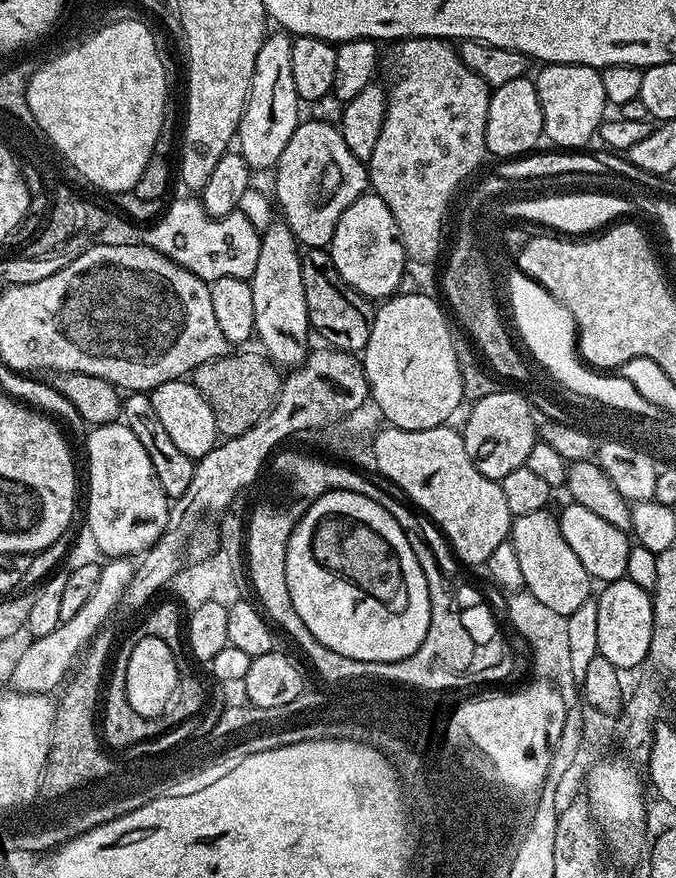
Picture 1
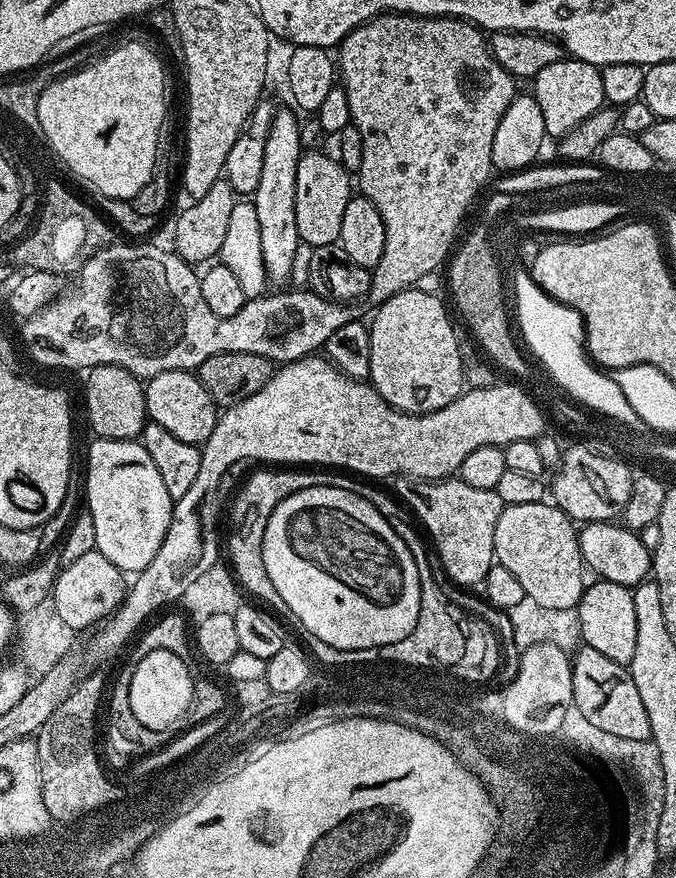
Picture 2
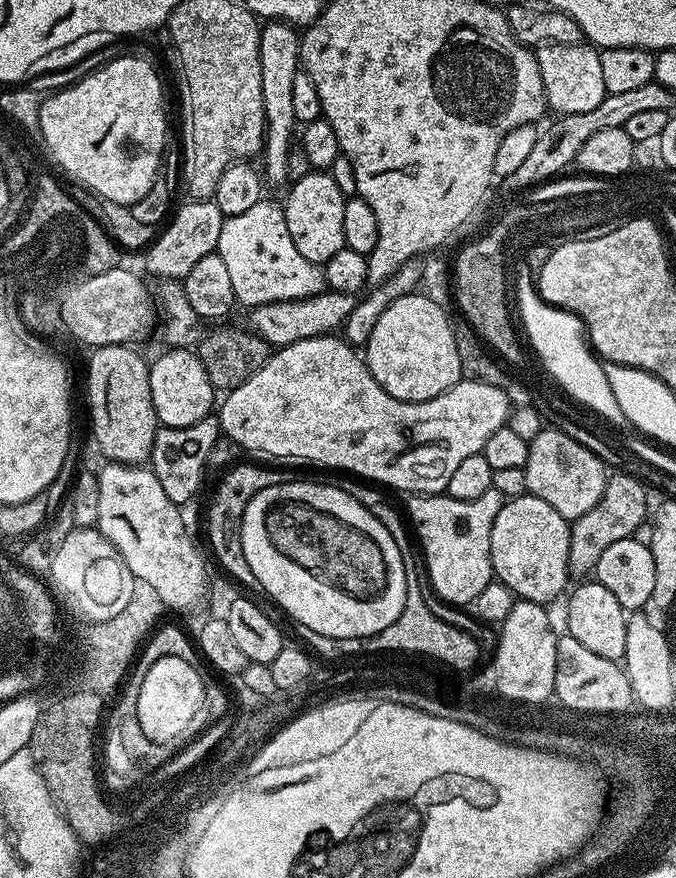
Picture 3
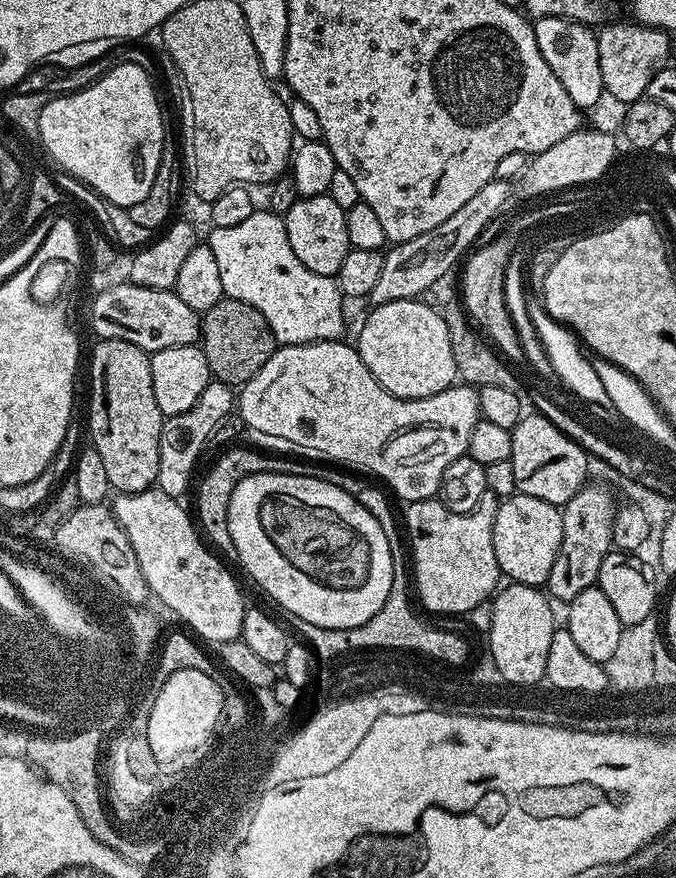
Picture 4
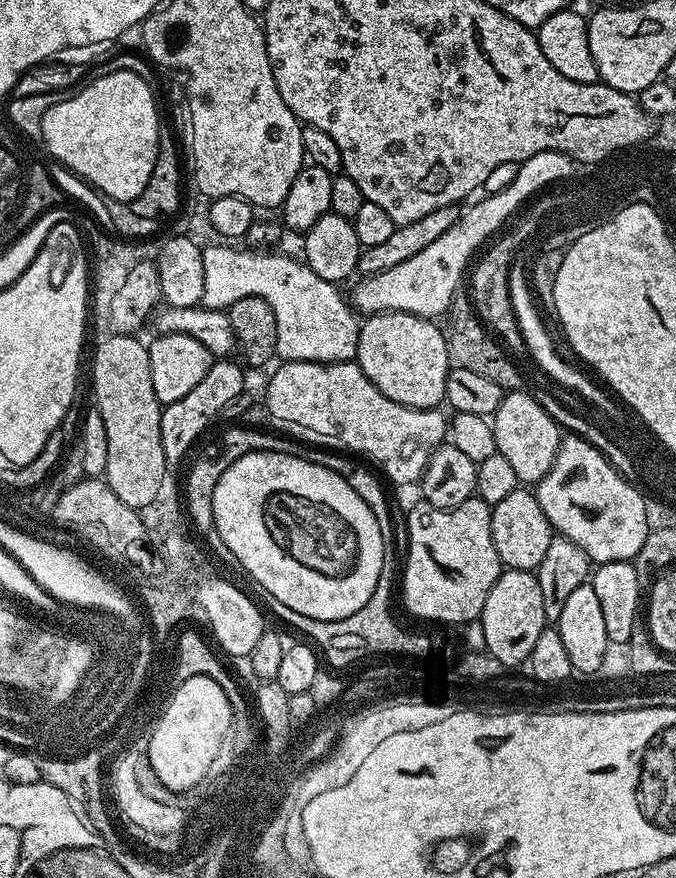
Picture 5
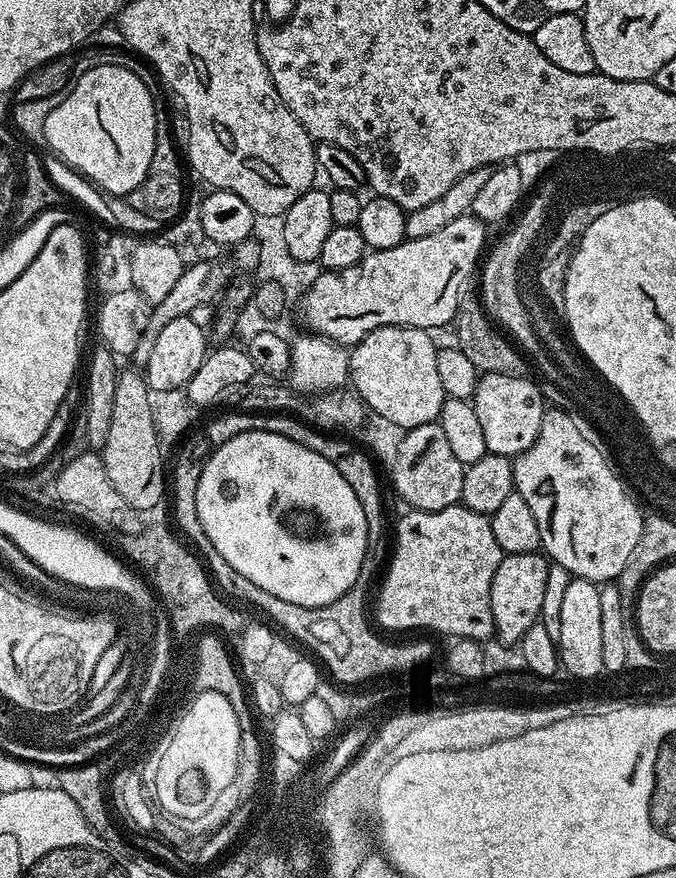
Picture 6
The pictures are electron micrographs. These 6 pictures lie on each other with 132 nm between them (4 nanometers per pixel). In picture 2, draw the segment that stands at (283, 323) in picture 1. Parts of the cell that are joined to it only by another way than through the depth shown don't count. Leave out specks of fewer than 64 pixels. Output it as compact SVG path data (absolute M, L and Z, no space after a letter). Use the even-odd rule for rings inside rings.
M277 107L273 111L270 134L266 134L262 175L258 181L258 190L254 193L254 199L251 201L258 214L258 234L262 234L260 245L264 259L264 275L269 281L287 281L291 277L296 252L302 246L298 234L298 222L294 218L298 162L302 155L300 120L297 113L291 107L288 108Z

